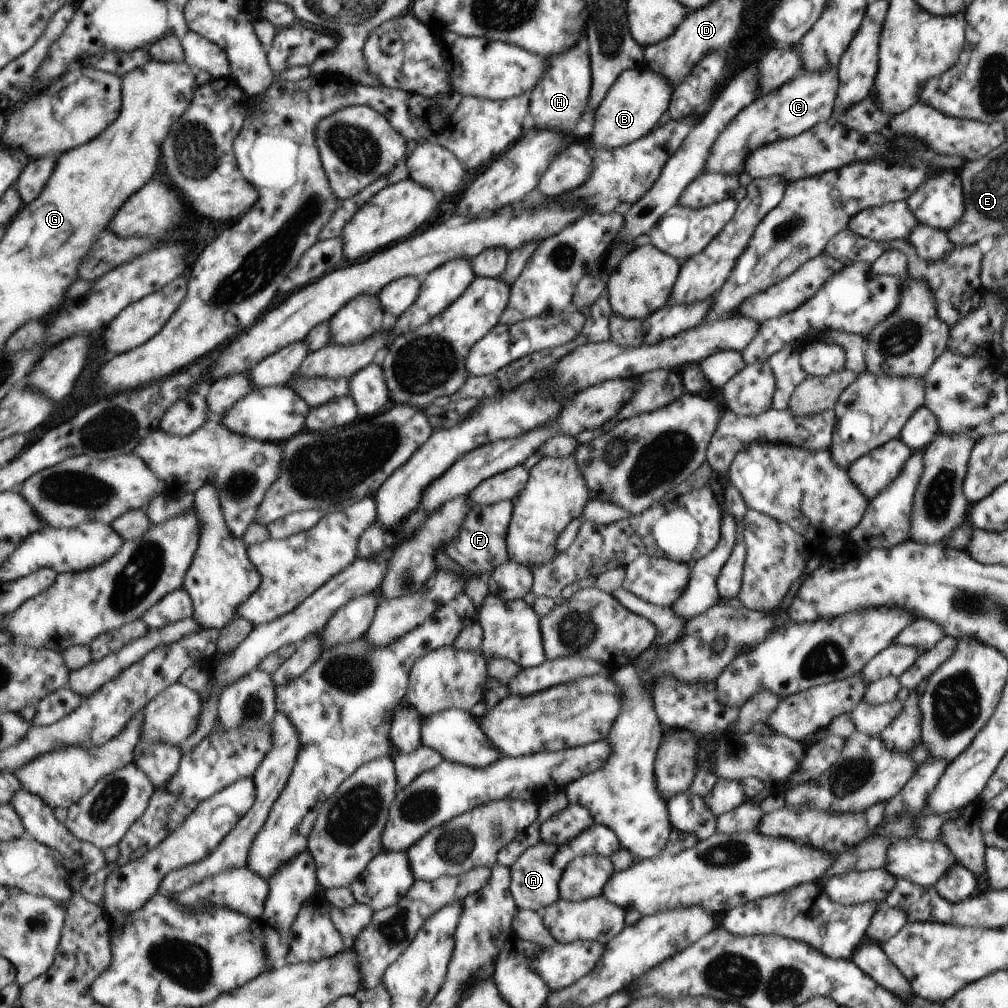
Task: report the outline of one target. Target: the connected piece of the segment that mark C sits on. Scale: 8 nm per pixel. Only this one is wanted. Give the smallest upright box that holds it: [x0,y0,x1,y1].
[703,68,839,177]

